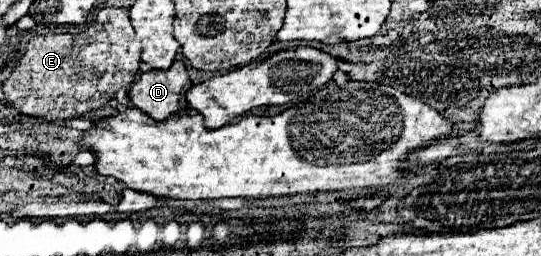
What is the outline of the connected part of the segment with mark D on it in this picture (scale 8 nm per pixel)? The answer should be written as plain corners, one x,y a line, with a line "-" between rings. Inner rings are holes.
176,60
168,70
148,70
128,90
132,104
154,120
166,120
178,112
182,88
188,82
188,72
182,60

